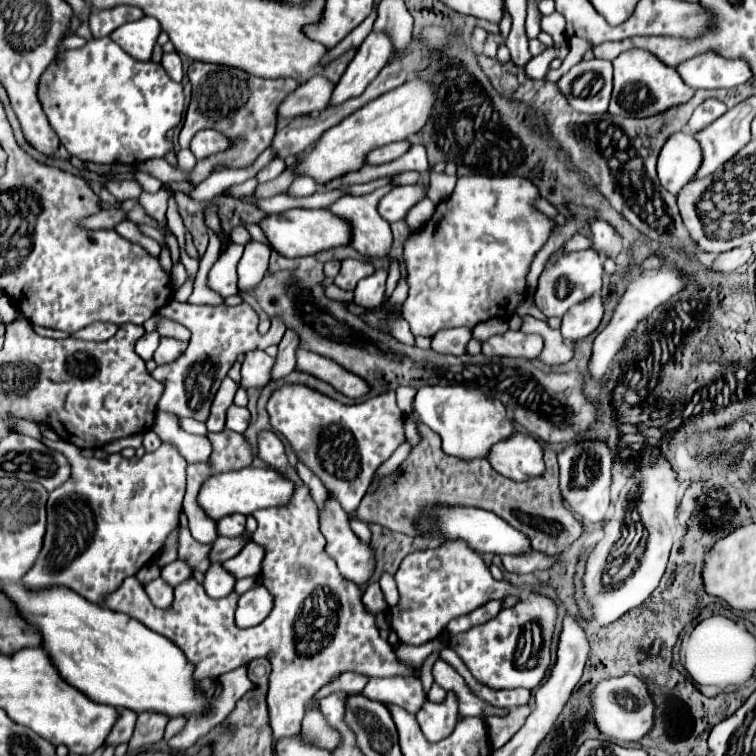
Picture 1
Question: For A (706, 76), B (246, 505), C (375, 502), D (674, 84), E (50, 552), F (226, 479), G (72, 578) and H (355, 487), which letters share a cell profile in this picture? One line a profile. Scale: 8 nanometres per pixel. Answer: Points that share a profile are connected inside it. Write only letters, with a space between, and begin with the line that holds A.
A
B F
C
D
E G
H

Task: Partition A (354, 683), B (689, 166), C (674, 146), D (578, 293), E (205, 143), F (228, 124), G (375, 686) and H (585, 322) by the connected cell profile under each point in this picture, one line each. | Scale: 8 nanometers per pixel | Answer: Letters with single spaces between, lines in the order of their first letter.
A
B C
D
E
F
G
H

